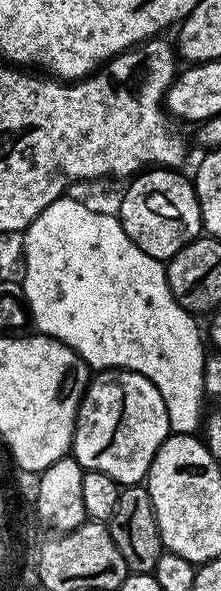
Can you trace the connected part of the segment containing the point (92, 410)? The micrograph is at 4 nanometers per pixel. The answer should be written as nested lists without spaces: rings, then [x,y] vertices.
[[[108,369],[86,386],[74,424],[72,456],[83,470],[100,471],[119,486],[141,485],[156,451],[169,436],[168,411],[154,384],[127,369]]]

